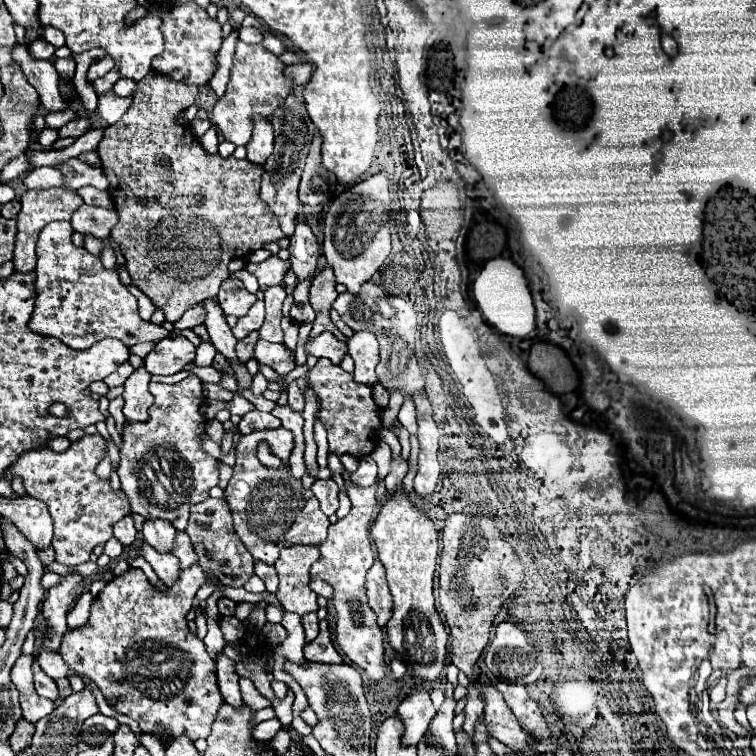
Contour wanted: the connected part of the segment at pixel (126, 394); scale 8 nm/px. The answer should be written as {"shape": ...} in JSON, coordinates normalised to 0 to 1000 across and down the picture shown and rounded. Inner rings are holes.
{"shape":[[[192,485],[176,491],[176,496],[165,504],[165,517],[163,517],[163,546],[165,554],[171,560],[181,560],[181,557],[192,557],[194,554],[194,541],[202,536],[202,522],[197,520],[194,509],[197,509],[197,493],[192,491]]]}

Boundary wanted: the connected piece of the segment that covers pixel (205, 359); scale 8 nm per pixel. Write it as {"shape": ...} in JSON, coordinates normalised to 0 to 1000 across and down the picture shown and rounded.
{"shape":[[[266,451],[263,459],[261,459],[261,472],[258,472],[258,483],[263,485],[271,485],[271,483],[279,483],[282,480],[282,472],[287,470],[287,462],[279,451]]]}

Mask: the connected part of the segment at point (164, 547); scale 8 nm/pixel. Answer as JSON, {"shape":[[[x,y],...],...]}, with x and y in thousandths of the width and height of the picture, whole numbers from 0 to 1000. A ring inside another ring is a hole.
{"shape":[[[213,687],[192,689],[192,694],[189,694],[192,718],[197,718],[210,731],[226,731],[229,718],[231,718],[231,708],[234,708],[234,700],[226,697],[226,692],[213,689]]]}

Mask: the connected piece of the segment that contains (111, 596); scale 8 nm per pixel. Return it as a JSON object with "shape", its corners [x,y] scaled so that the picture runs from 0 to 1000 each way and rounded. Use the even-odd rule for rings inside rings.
{"shape":[[[255,747],[239,755],[237,769],[229,776],[213,784],[197,771],[187,753],[173,753],[142,771],[136,784],[123,795],[118,821],[83,843],[78,864],[91,885],[102,885],[102,890],[118,896],[157,943],[165,943],[184,956],[189,970],[229,978],[247,972],[255,980],[279,970],[279,956],[295,927],[287,909],[284,874],[276,869],[271,851],[250,835],[245,816],[253,808],[255,790],[269,769],[269,753]]]}

